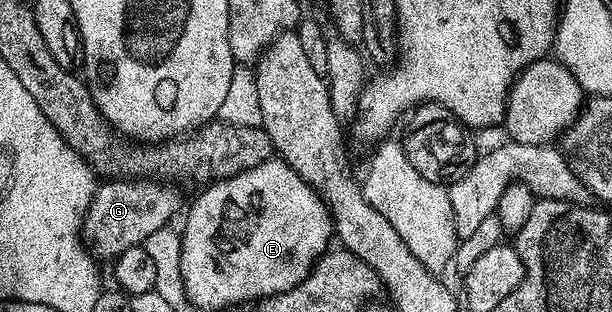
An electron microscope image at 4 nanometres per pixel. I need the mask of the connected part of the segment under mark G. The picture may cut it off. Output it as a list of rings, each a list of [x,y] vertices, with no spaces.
[[[108,178],[97,187],[88,207],[83,231],[91,251],[97,257],[115,258],[122,254],[122,250],[143,245],[154,230],[172,220],[171,216],[180,208],[180,192],[174,185],[163,184],[158,179]]]

